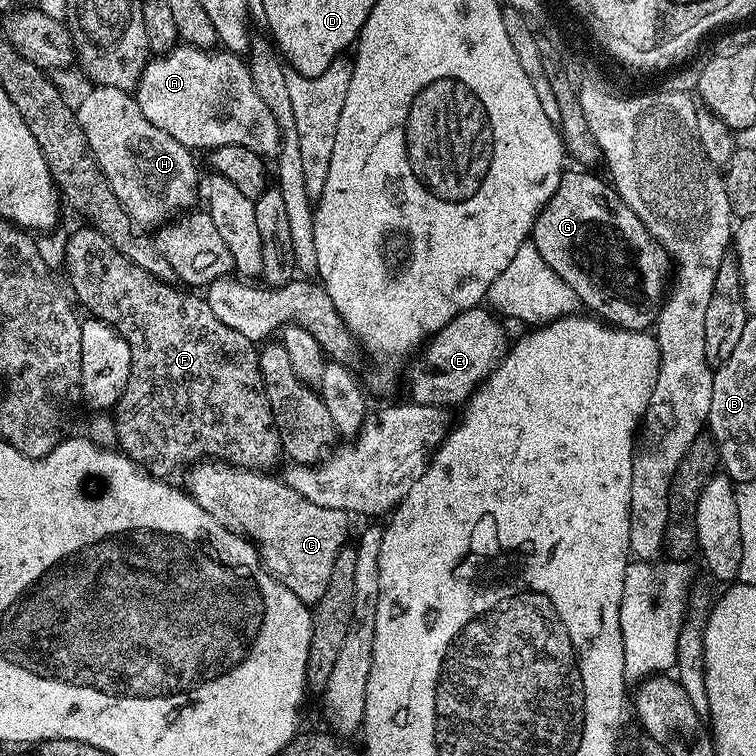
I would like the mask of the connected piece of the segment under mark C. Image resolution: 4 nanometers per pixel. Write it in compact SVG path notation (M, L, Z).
M204 462L196 470L192 476L190 495L198 502L198 506L202 506L202 510L206 510L206 514L214 517L219 524L226 526L226 530L255 544L260 553L260 563L302 603L309 606L319 603L330 586L330 576L334 574L336 560L341 552L345 551L349 513L318 506L318 502L302 498L298 490L284 483L283 479L276 477L275 480L272 474L263 474L256 470L239 470L220 462Z

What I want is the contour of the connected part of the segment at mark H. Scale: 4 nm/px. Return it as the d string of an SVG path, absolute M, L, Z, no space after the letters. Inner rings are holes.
M103 86L89 87L89 92L75 105L74 111L82 130L88 139L88 149L94 154L98 166L102 166L102 174L110 182L114 194L118 194L118 202L130 214L137 225L156 224L164 226L173 219L176 208L192 208L196 204L196 196L202 192L202 176L196 169L193 149L176 141L166 132L146 118L139 105L137 97L125 94L121 88L105 88Z

